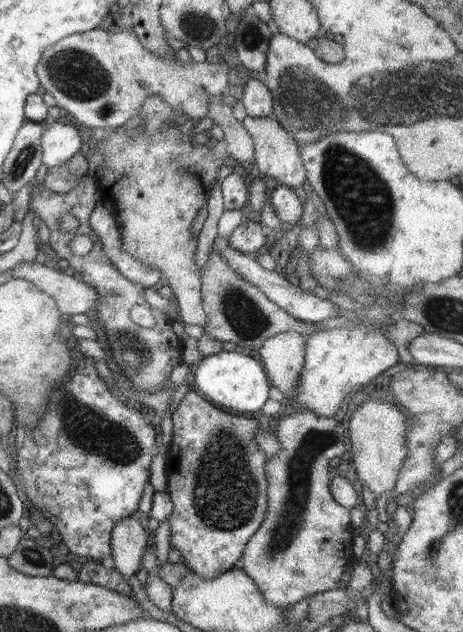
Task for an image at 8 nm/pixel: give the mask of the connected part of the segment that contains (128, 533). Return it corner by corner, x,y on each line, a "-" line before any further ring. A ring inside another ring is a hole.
131,516
115,522
110,532
110,554
114,568
129,577
142,567
141,556
146,543
145,530

